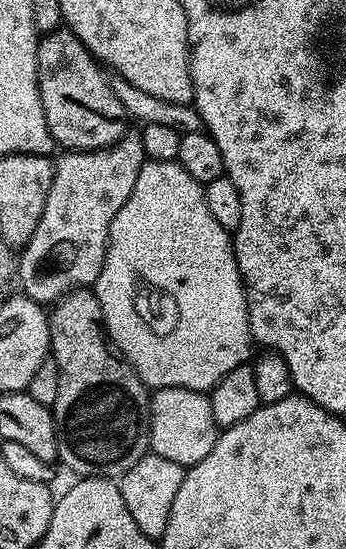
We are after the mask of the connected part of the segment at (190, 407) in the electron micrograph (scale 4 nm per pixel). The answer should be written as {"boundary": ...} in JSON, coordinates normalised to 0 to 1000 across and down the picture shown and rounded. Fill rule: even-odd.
{"boundary":[[[462,707],[434,725],[434,814],[442,829],[546,849],[613,821],[633,791],[598,716],[540,707]]]}

